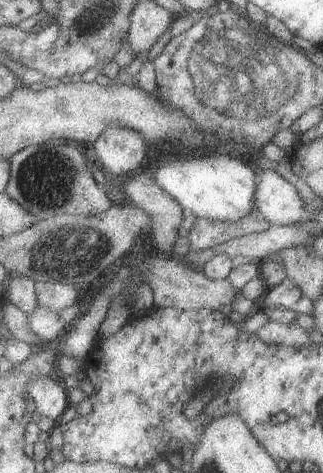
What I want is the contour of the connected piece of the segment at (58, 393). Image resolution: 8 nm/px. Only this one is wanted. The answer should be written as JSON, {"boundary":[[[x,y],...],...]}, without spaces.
{"boundary":[[[36,376],[30,380],[28,388],[37,403],[36,410],[44,417],[51,417],[55,422],[58,422],[72,405],[70,390],[52,376]]]}

